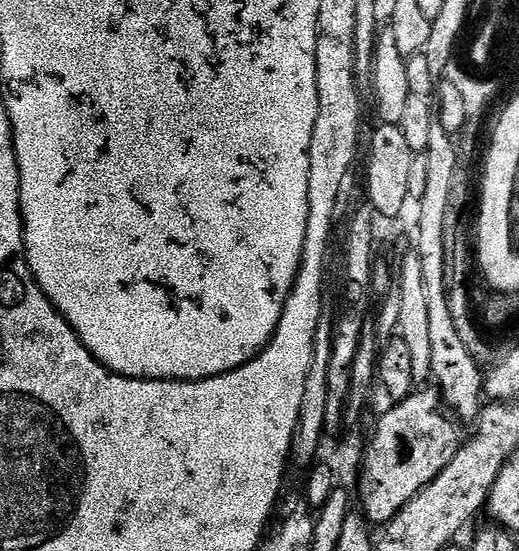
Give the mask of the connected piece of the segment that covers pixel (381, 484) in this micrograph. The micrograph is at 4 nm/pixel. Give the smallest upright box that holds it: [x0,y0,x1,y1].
[357,387,465,526]

